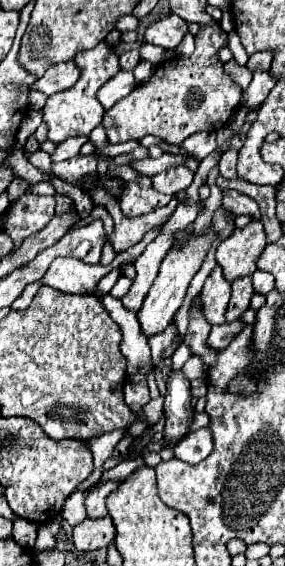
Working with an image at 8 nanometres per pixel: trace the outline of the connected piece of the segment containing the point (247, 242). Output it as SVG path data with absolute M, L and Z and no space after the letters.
M251 221L243 229L235 229L231 237L217 247L217 265L223 269L227 281L253 275L257 271L257 259L267 245L263 223Z

